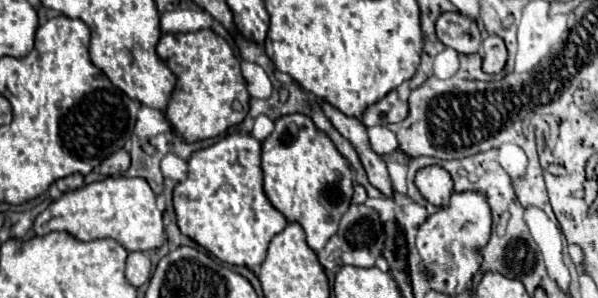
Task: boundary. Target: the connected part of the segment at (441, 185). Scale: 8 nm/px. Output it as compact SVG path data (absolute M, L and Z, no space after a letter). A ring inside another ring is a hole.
M431 164L431 166L417 170L415 186L429 204L437 208L447 208L449 198L453 194L453 180L445 168Z

